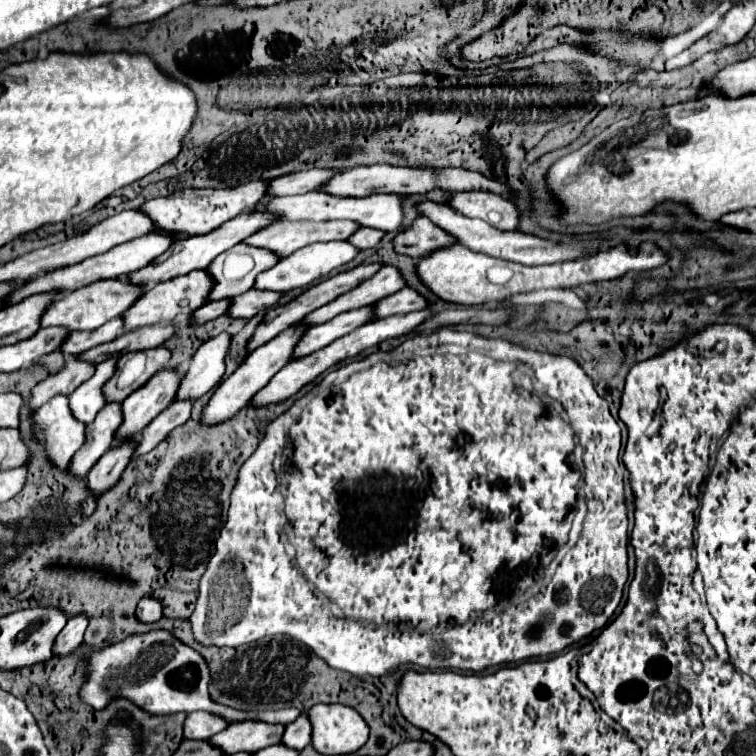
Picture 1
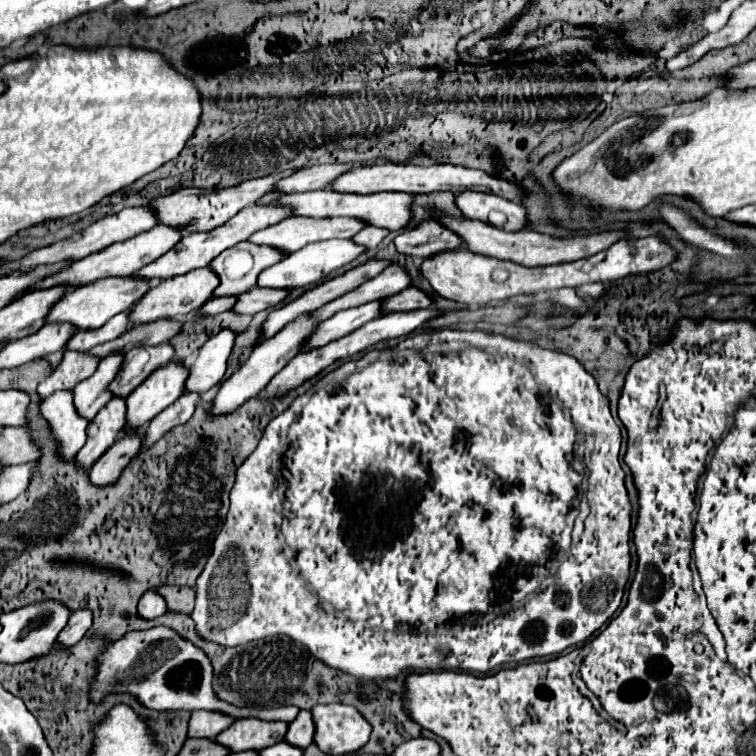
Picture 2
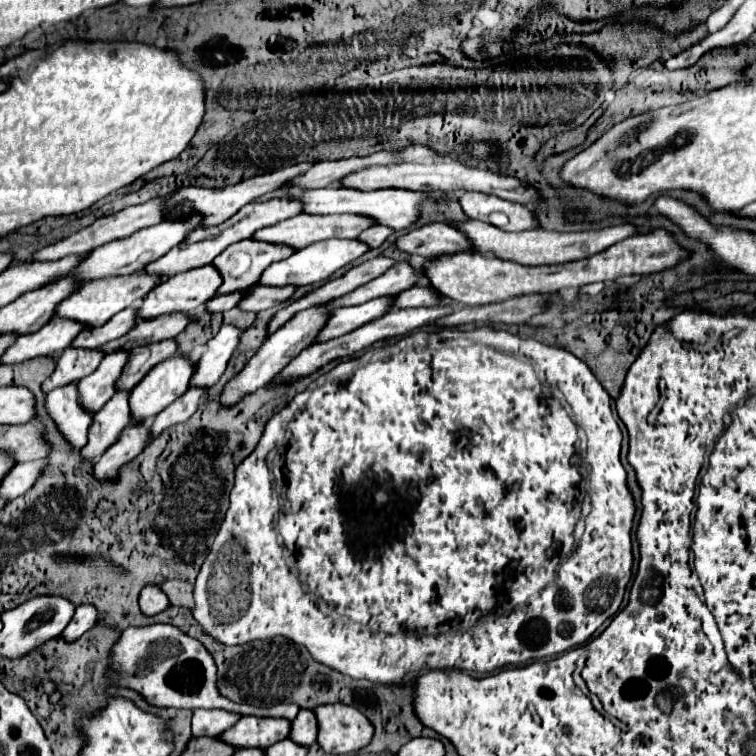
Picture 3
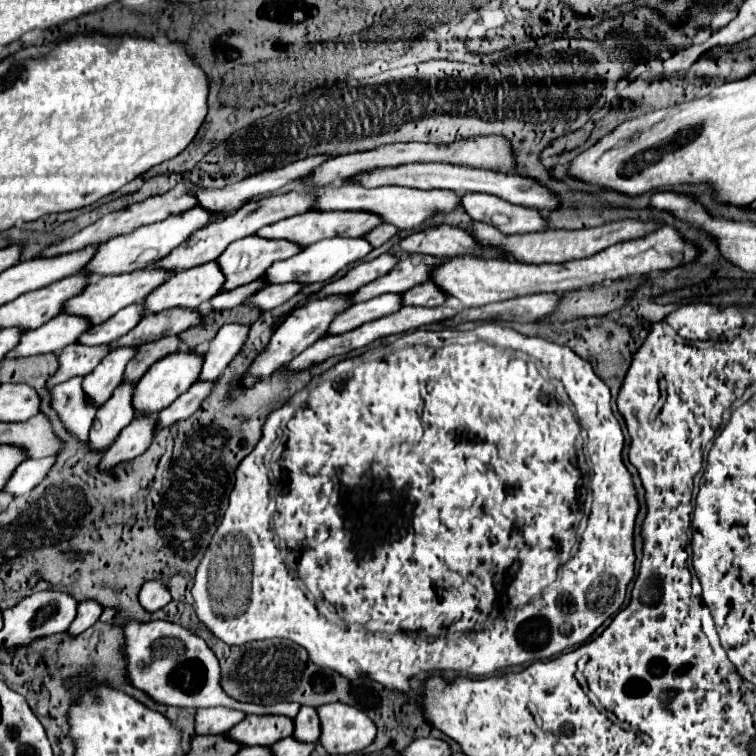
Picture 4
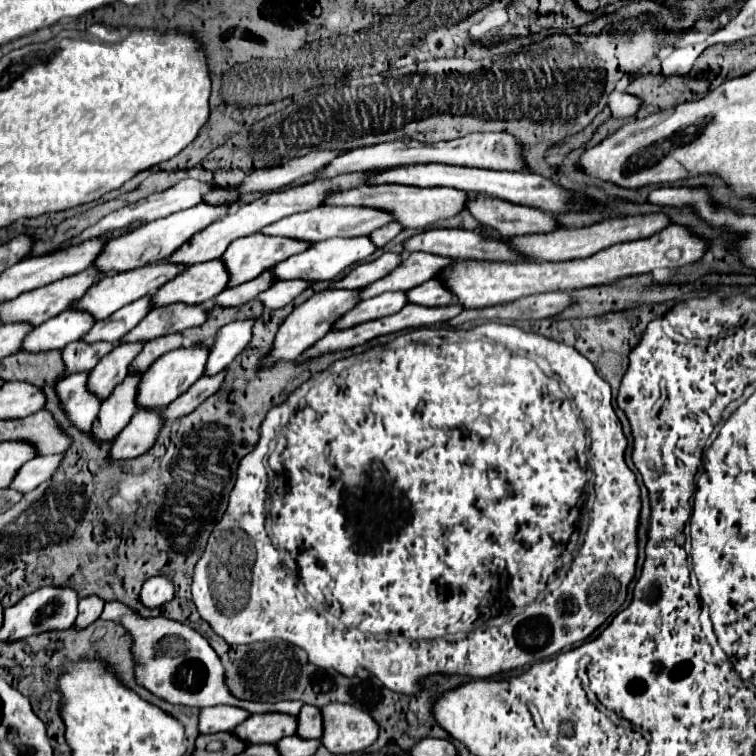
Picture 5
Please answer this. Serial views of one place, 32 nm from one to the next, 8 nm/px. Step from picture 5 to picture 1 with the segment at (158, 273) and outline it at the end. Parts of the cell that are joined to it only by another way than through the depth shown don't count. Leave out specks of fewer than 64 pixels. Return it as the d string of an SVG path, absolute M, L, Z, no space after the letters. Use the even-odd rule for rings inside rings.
M108 278L100 282L92 282L84 288L72 290L72 292L62 292L46 310L42 316L42 328L44 326L66 326L70 332L74 330L96 330L108 320L124 314L136 300L138 296L146 290L146 286L132 284L124 278Z

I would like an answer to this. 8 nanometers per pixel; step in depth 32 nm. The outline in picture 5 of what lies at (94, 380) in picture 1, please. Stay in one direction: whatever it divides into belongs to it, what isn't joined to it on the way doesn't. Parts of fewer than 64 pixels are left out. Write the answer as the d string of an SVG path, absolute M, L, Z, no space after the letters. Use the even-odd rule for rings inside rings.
M118 344L112 352L104 356L96 364L96 368L88 376L88 388L98 394L102 400L110 396L110 392L128 376L128 368L132 360L140 354L140 348L144 344Z

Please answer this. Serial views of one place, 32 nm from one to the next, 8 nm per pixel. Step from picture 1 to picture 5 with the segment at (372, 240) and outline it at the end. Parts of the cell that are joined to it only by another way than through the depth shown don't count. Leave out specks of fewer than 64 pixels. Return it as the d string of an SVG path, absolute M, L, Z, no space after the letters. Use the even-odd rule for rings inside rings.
M390 222L390 224L386 224L384 228L378 228L376 232L372 232L370 238L372 238L372 242L374 242L378 248L382 248L382 246L388 244L394 236L398 236L402 230L404 230L402 224L398 224L398 222Z

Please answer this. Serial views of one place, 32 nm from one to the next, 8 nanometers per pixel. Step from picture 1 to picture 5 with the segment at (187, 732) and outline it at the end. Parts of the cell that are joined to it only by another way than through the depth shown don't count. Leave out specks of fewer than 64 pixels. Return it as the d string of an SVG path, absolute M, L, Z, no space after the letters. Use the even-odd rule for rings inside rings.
M210 706L200 712L200 734L230 732L250 716L248 710L230 706Z

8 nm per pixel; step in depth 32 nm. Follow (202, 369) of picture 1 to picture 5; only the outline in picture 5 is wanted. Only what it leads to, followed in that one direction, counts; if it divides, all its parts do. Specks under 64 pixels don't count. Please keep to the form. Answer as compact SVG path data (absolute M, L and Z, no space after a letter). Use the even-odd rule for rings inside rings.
M256 318L252 320L238 320L232 324L226 324L220 330L220 336L214 340L210 348L210 358L206 364L206 376L218 374L224 370L252 340L252 328L256 324Z

